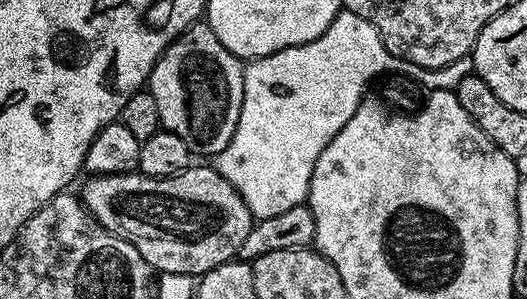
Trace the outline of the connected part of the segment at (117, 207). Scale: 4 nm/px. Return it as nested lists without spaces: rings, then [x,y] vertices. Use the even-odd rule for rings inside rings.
[[[193,164],[186,171],[173,177],[148,177],[133,171],[118,175],[89,176],[84,185],[82,200],[94,219],[115,237],[126,239],[152,265],[157,274],[187,273],[203,275],[214,267],[233,260],[239,254],[246,235],[250,235],[254,218],[246,207],[242,195],[211,164]]]

